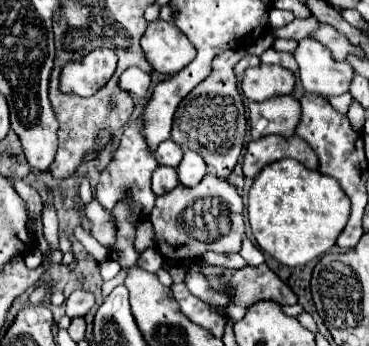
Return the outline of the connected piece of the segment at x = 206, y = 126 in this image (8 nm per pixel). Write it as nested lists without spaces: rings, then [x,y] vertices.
[[[266,34],[244,50],[232,50],[232,52],[224,52],[222,56],[218,56],[218,60],[214,60],[212,74],[206,80],[202,80],[180,102],[180,106],[174,114],[172,140],[176,144],[178,144],[178,140],[188,140],[182,144],[182,148],[190,148],[190,150],[198,152],[204,158],[204,162],[208,164],[208,170],[220,178],[226,178],[232,172],[232,168],[242,152],[244,132],[246,132],[246,116],[244,116],[246,112],[244,112],[242,96],[238,92],[238,78],[234,74],[234,66],[246,54],[262,54],[264,50],[268,50],[272,46],[272,42],[274,42],[274,36]]]

